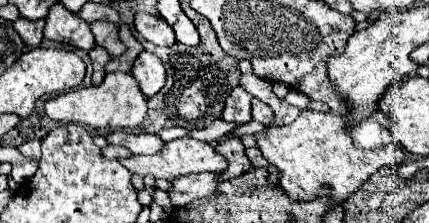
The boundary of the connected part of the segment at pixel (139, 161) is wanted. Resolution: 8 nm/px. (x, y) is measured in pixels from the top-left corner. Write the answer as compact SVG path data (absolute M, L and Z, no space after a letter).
M189 136L167 142L167 146L153 156L133 156L127 160L121 160L121 164L127 166L127 170L131 170L133 174L139 174L139 176L153 174L155 178L163 178L163 180L175 180L179 176L199 174L199 172L223 172L227 168L227 160L221 154L217 154L211 144L199 142Z

